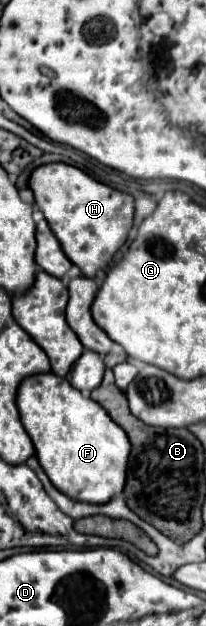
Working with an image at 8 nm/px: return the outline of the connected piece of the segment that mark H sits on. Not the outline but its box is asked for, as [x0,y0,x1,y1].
[29,164,133,278]

